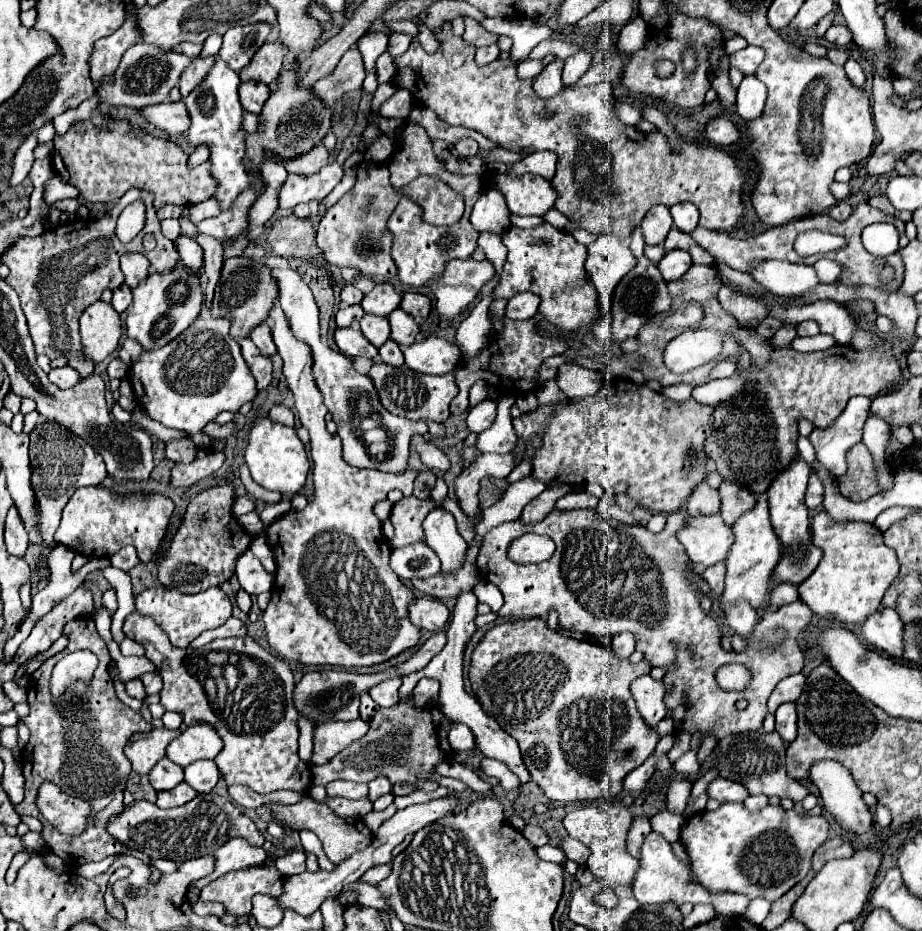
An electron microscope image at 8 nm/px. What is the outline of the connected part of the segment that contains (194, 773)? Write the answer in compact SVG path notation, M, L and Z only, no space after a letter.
M198 760L184 768L184 780L190 786L194 786L194 790L198 790L200 794L212 792L218 778L220 778L220 772L214 760Z

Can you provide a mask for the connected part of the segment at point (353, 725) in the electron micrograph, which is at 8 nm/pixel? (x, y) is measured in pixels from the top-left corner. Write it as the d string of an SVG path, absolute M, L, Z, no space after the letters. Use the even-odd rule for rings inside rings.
M350 720L350 722L324 722L314 728L314 764L328 764L340 750L350 746L350 742L358 740L368 732L368 722Z

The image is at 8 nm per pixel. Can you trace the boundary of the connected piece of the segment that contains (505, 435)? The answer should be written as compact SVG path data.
M502 396L500 398L500 412L496 416L496 422L478 434L476 448L480 452L492 452L508 454L514 450L518 438L512 428L512 416L510 416L510 406L514 404L514 396Z

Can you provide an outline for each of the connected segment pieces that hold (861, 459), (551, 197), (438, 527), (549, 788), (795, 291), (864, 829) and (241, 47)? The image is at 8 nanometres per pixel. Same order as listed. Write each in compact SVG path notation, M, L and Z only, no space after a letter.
M860 442L848 452L848 472L840 476L840 492L852 501L867 500L880 492L876 484L876 470L868 448Z
M496 174L492 178L492 188L504 194L510 212L518 216L544 216L558 200L556 188L546 178L534 174Z
M436 508L426 516L422 528L424 528L426 544L430 544L430 548L438 554L438 558L442 562L440 574L450 576L450 574L458 572L466 560L468 544L458 534L454 516L448 510Z
M526 618L498 624L484 634L472 654L470 684L484 712L496 718L502 730L518 740L524 764L544 794L550 800L576 802L616 796L622 790L622 778L644 764L654 752L658 734L638 716L636 702L630 694L630 684L638 676L648 674L650 668L646 660L632 664L630 660L618 658L608 646L554 634L548 630L544 618Z
M764 260L762 264L752 264L748 272L758 284L776 296L798 298L818 288L820 280L812 266L790 264L782 260Z
M820 760L820 762L814 762L814 766L812 766L810 772L808 772L808 778L810 778L810 782L818 788L826 810L832 812L832 816L834 816L846 830L858 832L858 834L862 836L864 844L868 844L868 842L872 840L872 816L870 816L870 812L868 812L868 806L866 806L864 800L862 800L860 788L856 786L854 778L850 776L850 770L844 768L842 764L838 764L836 760Z
M266 22L258 24L246 24L246 26L234 26L224 34L224 44L218 52L218 56L230 64L232 70L242 70L256 50L266 42L270 34L270 26Z

